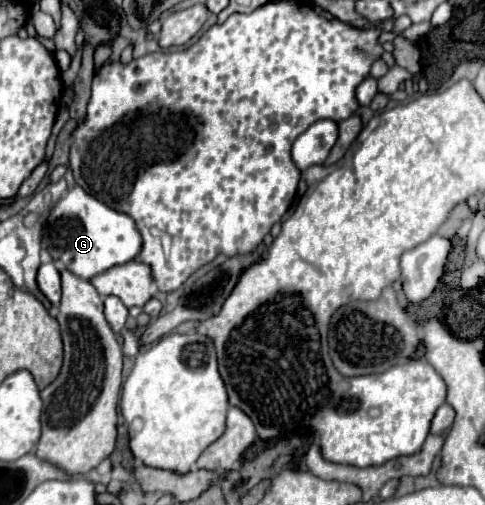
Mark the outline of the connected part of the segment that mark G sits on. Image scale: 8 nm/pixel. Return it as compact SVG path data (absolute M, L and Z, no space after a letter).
M76 185L74 189L66 191L50 211L44 243L56 263L82 279L92 279L114 265L132 261L140 253L142 237L132 217L106 207Z

